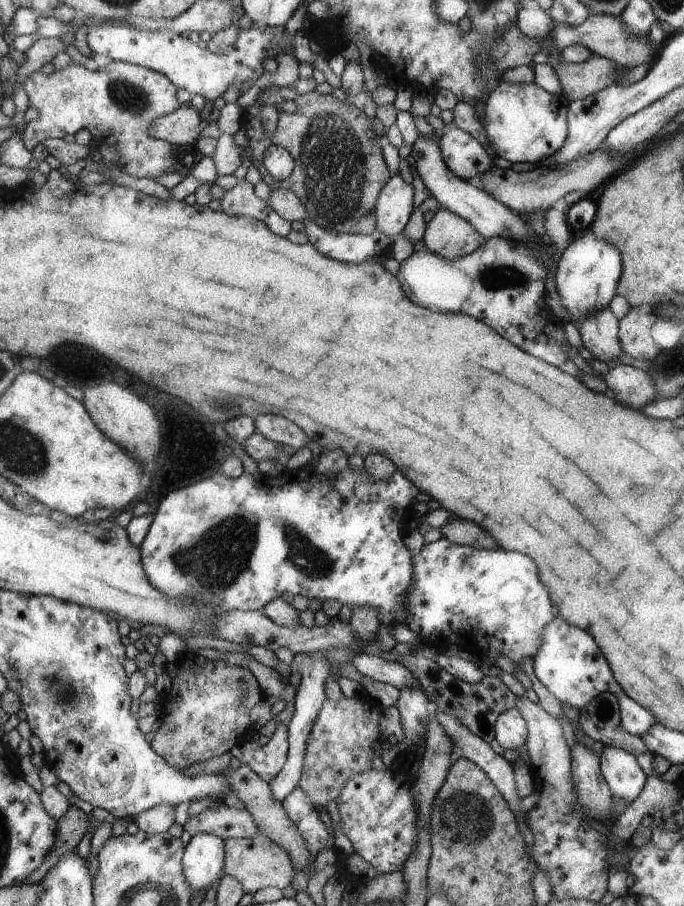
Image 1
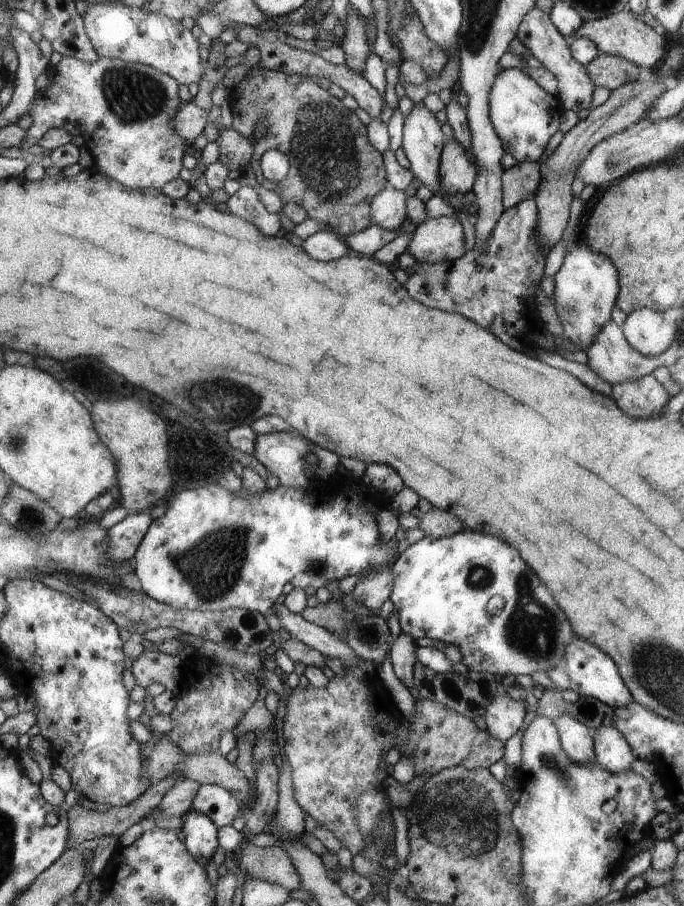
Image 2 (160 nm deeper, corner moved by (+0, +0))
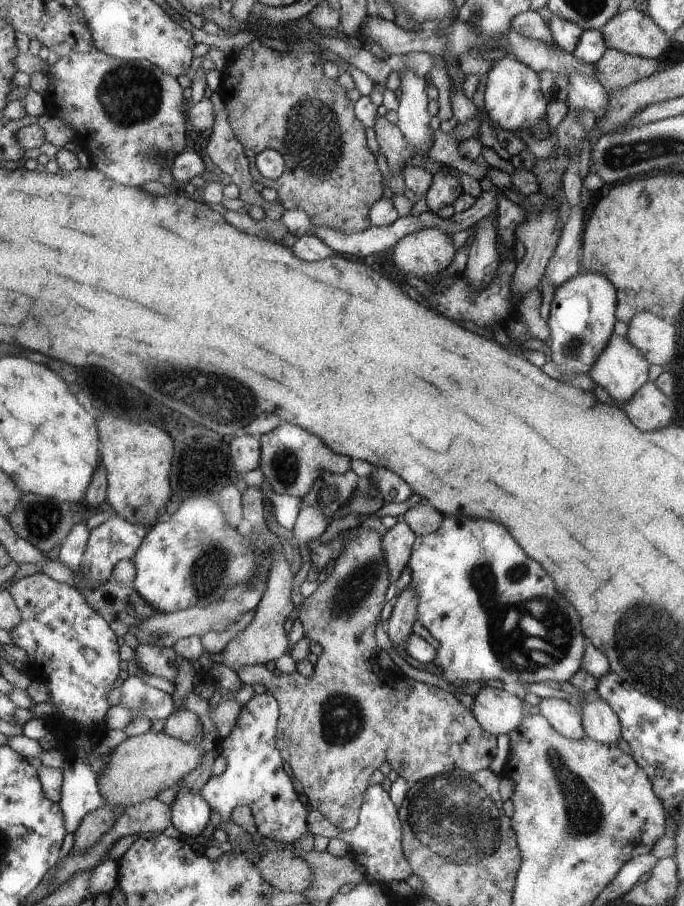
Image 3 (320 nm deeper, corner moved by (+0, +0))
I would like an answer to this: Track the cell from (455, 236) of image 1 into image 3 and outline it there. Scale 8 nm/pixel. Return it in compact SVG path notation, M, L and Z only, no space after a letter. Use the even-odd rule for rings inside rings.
M427 228L401 238L392 248L392 262L401 277L434 278L454 258L454 246L444 231Z

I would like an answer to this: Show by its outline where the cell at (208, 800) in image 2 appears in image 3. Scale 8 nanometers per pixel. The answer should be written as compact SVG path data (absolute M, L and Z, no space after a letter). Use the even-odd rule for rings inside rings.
M255 694L243 704L233 731L218 743L218 754L226 758L226 770L220 776L212 776L200 792L212 810L220 813L222 821L230 821L235 806L246 804L253 812L258 832L269 845L289 846L310 834L310 808L301 802L303 798L294 790L285 759L277 749L278 720L280 703L273 694Z

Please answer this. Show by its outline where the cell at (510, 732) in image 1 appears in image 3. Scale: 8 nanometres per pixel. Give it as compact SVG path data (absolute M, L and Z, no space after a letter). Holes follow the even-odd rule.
M483 686L473 698L471 710L490 734L510 734L524 720L523 701L501 686Z

